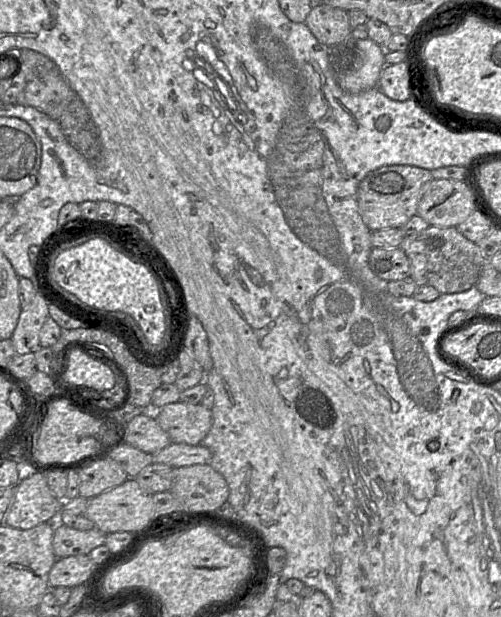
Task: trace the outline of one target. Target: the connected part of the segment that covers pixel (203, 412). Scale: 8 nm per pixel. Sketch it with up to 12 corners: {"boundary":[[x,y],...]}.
{"boundary":[[175,402],[154,411],[173,443],[201,445],[212,411]]}

